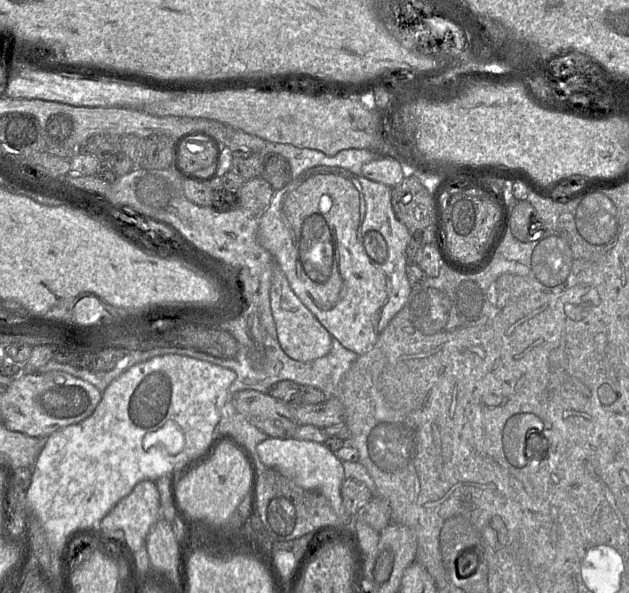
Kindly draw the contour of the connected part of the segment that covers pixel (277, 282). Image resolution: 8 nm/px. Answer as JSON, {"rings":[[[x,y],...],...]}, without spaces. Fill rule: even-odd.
{"rings":[[[274,259],[270,285],[270,306],[279,344],[290,358],[308,361],[325,356],[329,352],[332,335],[292,291],[287,278]]]}

